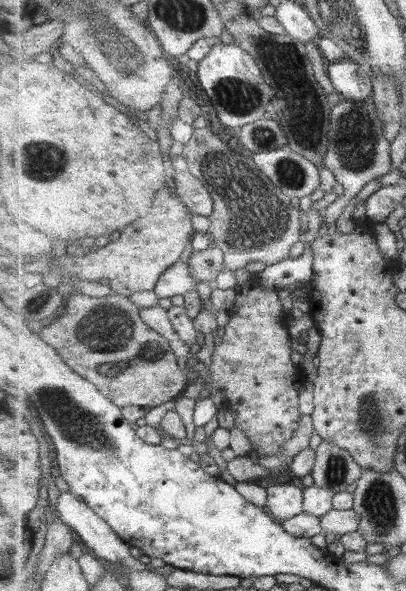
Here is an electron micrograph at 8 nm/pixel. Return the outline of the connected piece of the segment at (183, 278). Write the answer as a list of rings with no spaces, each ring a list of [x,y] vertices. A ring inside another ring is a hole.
[[[176,262],[161,278],[154,292],[160,299],[180,296],[195,290],[198,281],[194,279],[186,262]]]

